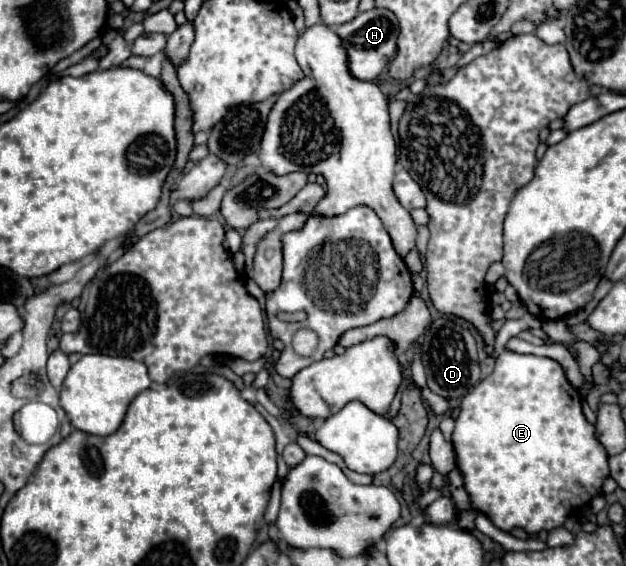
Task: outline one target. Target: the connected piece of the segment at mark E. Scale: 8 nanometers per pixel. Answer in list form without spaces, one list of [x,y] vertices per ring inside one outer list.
[[[504,349],[494,365],[494,371],[480,381],[460,403],[460,415],[456,417],[456,429],[452,435],[452,445],[456,451],[456,463],[458,469],[464,475],[464,487],[470,495],[470,503],[474,509],[482,511],[496,527],[502,531],[512,531],[514,527],[522,527],[526,533],[540,533],[540,531],[550,531],[554,527],[560,527],[562,521],[570,515],[570,511],[584,507],[592,497],[602,493],[602,483],[608,477],[608,455],[604,455],[604,449],[600,443],[596,443],[594,435],[594,425],[590,425],[584,415],[582,415],[582,405],[580,405],[580,395],[578,391],[568,383],[562,367],[548,357],[536,357],[536,355],[520,355],[514,351]]]

